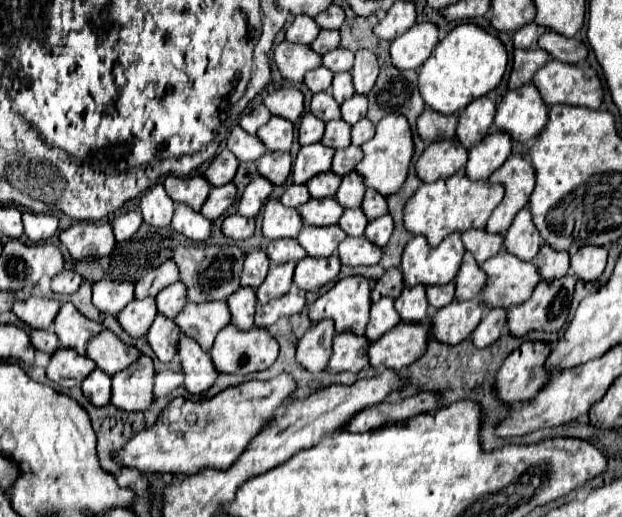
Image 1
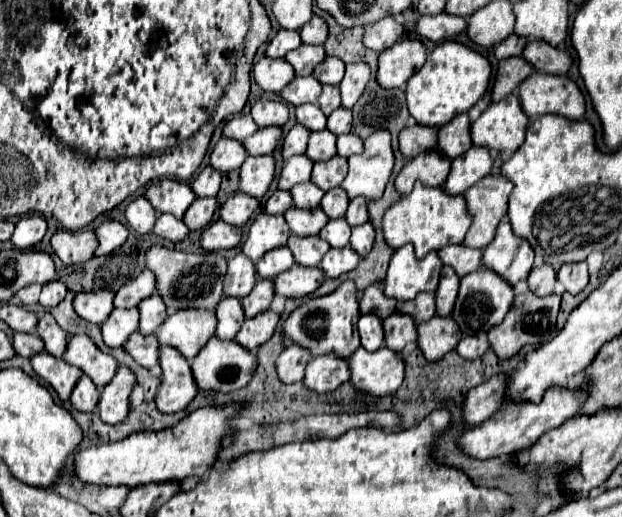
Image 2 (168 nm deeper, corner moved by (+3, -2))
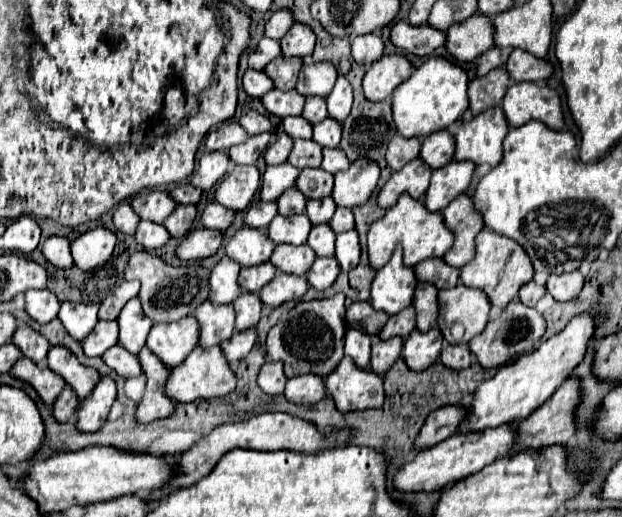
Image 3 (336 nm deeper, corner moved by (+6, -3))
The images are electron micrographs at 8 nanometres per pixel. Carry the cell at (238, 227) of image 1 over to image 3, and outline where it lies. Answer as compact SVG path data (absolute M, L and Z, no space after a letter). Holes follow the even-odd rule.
M195 228L177 246L177 256L181 260L203 260L213 256L223 242L223 232L209 228Z

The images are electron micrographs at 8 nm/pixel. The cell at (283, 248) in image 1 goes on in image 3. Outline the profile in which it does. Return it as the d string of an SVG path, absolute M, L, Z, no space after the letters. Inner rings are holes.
M271 262L265 264L257 264L257 268L241 268L241 286L249 292L259 292L267 282L273 280L273 276L277 274L277 268Z

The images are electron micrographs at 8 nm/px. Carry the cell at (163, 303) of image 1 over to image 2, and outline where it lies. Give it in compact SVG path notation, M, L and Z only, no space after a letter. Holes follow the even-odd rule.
M154 293L148 299L142 299L138 303L138 311L140 311L140 325L138 331L142 335L152 335L160 323L166 319L166 307L164 301Z

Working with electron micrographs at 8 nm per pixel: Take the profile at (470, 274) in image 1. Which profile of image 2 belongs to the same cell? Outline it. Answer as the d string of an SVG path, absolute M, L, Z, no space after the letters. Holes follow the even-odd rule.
M442 267L440 281L436 287L436 315L446 317L452 313L456 293L458 293L458 283L460 283L460 277L456 277L452 267Z

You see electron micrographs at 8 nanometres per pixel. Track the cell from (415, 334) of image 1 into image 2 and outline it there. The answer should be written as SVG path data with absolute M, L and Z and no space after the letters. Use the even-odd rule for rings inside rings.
M360 347L352 357L348 357L348 369L352 387L376 399L396 393L404 379L402 357L386 347L374 353Z

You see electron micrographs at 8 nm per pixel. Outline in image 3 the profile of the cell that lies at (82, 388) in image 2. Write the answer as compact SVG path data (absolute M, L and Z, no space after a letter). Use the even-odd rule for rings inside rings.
M65 386L65 390L59 394L57 402L53 404L53 414L59 422L73 422L79 410L81 398L77 396L77 392L73 392L73 388Z

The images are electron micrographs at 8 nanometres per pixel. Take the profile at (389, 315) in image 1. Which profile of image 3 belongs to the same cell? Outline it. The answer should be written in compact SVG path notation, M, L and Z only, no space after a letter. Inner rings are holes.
M349 328L345 340L345 354L351 356L359 368L367 368L371 358L371 336L357 328Z

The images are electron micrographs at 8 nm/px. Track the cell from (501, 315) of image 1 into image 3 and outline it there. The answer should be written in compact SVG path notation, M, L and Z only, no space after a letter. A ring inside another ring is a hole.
M445 344L443 352L441 352L441 358L439 358L447 368L453 368L453 370L463 370L463 368L469 368L471 362L473 362L473 354L469 350L467 344Z

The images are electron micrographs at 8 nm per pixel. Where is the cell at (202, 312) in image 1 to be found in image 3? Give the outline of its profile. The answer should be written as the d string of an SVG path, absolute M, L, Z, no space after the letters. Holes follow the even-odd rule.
M193 314L177 322L153 324L147 336L147 348L157 354L167 366L175 368L189 356L199 342L199 322Z

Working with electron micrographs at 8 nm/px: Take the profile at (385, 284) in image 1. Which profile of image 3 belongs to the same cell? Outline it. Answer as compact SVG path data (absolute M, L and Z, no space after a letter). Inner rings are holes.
M353 302L347 308L345 320L351 328L361 328L363 332L369 334L379 334L385 322L389 320L389 316L381 310L375 310L369 302Z

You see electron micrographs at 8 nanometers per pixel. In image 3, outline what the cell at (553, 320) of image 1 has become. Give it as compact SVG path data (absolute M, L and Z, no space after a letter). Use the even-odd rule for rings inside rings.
M511 300L507 308L501 312L501 316L497 320L491 320L487 328L469 342L469 348L475 356L475 362L479 362L483 368L499 368L511 362L513 358L517 358L519 354L531 352L541 342L541 336L545 334L545 326L547 324L543 314L539 314L535 308L525 306L521 300L517 302Z

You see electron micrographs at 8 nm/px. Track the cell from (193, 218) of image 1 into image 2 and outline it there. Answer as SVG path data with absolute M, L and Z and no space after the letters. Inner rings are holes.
M164 213L164 215L158 215L158 219L156 219L154 227L152 227L152 233L158 235L158 237L168 239L172 243L178 243L190 233L190 229L180 219Z

